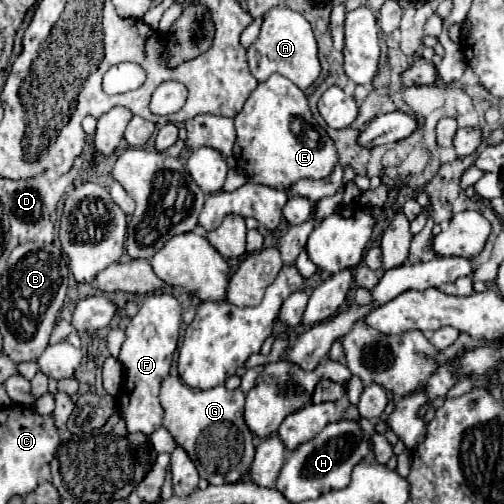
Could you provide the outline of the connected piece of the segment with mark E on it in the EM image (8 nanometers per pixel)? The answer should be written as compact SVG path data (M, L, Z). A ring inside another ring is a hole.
M272 74L266 82L260 82L250 94L244 108L236 116L236 134L236 168L240 168L250 182L276 190L284 190L300 178L326 178L338 160L336 146L316 124L304 92L280 74ZM292 120L300 120L300 134L292 132Z

